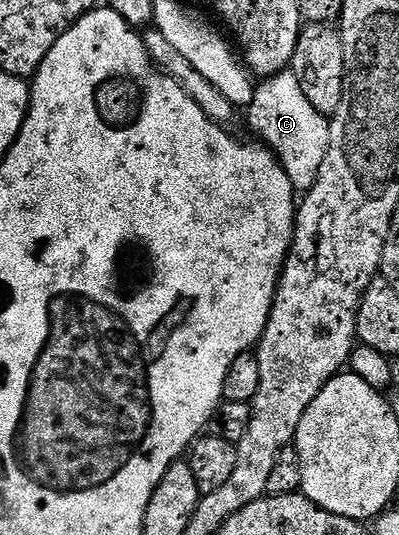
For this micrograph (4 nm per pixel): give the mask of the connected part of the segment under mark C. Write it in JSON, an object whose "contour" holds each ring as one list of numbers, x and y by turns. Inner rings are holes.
{"contour":[[293,71,265,77,255,87,248,112,251,126,258,131,257,139,282,163,284,174,288,174,294,189,302,194,309,192,320,174,320,166,324,166,324,154,328,154,330,120,322,116,308,98,304,98,302,84]]}

